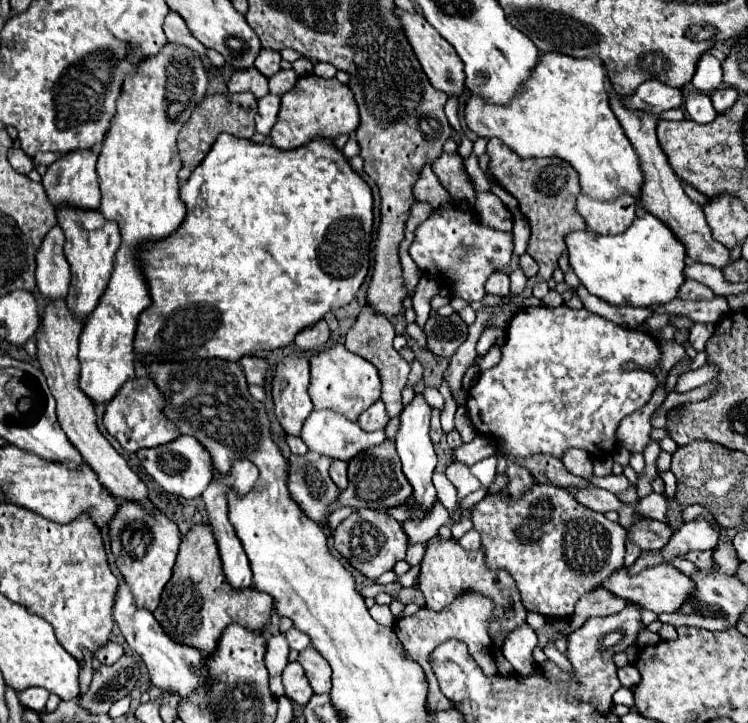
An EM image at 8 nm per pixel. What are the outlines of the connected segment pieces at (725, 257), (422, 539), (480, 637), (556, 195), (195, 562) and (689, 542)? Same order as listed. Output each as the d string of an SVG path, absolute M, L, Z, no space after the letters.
M612 97L610 107L616 113L618 121L622 123L622 129L624 129L626 137L630 139L630 143L632 143L638 159L640 159L640 169L644 173L644 185L642 185L642 191L640 191L640 197L638 197L640 207L646 209L648 213L652 213L654 217L658 217L668 227L672 227L672 233L680 239L680 243L684 243L686 255L692 261L712 265L712 267L718 267L718 269L724 269L726 265L730 265L732 263L730 249L726 249L724 245L720 245L712 239L712 233L710 227L706 225L702 207L686 197L686 193L682 191L680 179L676 177L676 173L668 165L668 159L666 159L664 151L660 149L658 139L656 139L656 117L650 115L650 113L632 113L630 109L626 109L620 103L618 97Z
M440 503L434 507L434 511L426 519L420 519L420 521L404 521L402 527L404 527L404 533L408 537L408 545L426 543L432 535L438 533L438 529L446 521L448 521L448 511Z
M464 591L462 595L458 595L448 607L444 607L442 611L432 611L427 607L422 607L416 615L410 615L410 617L402 617L402 619L396 619L394 621L394 633L396 637L400 639L402 643L402 649L404 653L414 659L422 669L430 663L430 653L434 651L436 645L448 641L448 639L458 639L458 641L464 641L468 645L468 651L470 655L478 661L478 665L482 667L484 675L492 677L496 675L496 665L492 661L492 639L488 635L488 623L492 619L492 611L494 611L494 603L480 595L478 591Z
M498 137L488 141L486 153L490 155L488 171L492 173L494 181L504 187L512 197L516 197L522 215L530 223L530 241L526 253L540 265L536 277L528 279L528 287L524 295L520 295L514 303L520 307L522 299L532 295L532 287L536 281L548 281L552 271L558 267L558 259L564 253L564 235L568 231L582 231L586 229L584 219L576 211L576 195L580 193L578 173L558 157L544 157L544 159L522 159L518 157L508 145L504 145Z
M208 523L192 527L182 537L172 579L166 583L160 607L154 611L154 617L172 639L178 639L180 643L196 647L204 653L212 653L222 631L230 623L240 623L246 629L260 631L270 621L270 613L272 597L268 593L260 593L254 587L234 589L226 581L218 545Z
M698 517L694 521L684 521L674 531L666 549L644 553L644 557L640 557L632 565L632 571L640 571L640 567L646 567L646 565L652 565L652 563L664 563L672 557L682 557L688 551L714 549L714 545L718 543L718 535L720 535L720 527L710 523L704 517Z

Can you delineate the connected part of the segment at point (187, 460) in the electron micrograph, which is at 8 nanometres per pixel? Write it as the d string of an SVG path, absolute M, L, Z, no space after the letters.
M180 435L176 441L160 445L160 467L144 467L146 473L168 493L180 495L184 499L200 497L202 491L212 481L212 457L206 447L190 435Z

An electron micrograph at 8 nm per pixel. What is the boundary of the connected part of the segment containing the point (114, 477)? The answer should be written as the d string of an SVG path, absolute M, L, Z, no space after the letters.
M56 299L50 301L44 307L44 315L40 319L40 329L36 331L36 359L40 363L42 373L48 379L48 387L56 399L56 413L58 413L58 423L64 429L64 433L68 435L70 443L80 451L80 455L84 457L84 461L94 467L100 483L118 499L132 499L132 501L140 501L144 507L152 509L154 505L148 499L148 489L146 485L140 481L140 477L128 467L128 463L118 455L118 451L106 441L106 437L98 431L96 425L96 415L94 415L94 405L90 403L90 399L78 389L78 371L80 371L80 363L78 363L78 337L82 333L84 323L72 315L72 311L66 305L66 299Z

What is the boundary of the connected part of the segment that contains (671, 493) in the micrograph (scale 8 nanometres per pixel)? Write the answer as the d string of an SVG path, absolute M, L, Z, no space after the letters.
M668 470L664 473L658 474L665 483L665 495L670 498L674 498L676 492L677 481L674 474Z

